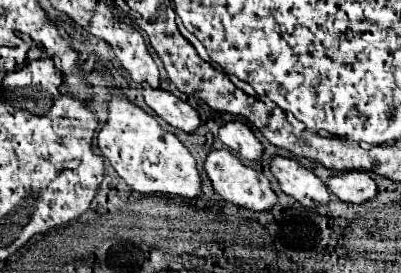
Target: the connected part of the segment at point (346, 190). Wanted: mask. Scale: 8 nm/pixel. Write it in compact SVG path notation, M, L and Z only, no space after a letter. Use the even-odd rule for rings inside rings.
M345 172L329 180L329 190L343 202L363 204L377 196L377 184L367 172Z

